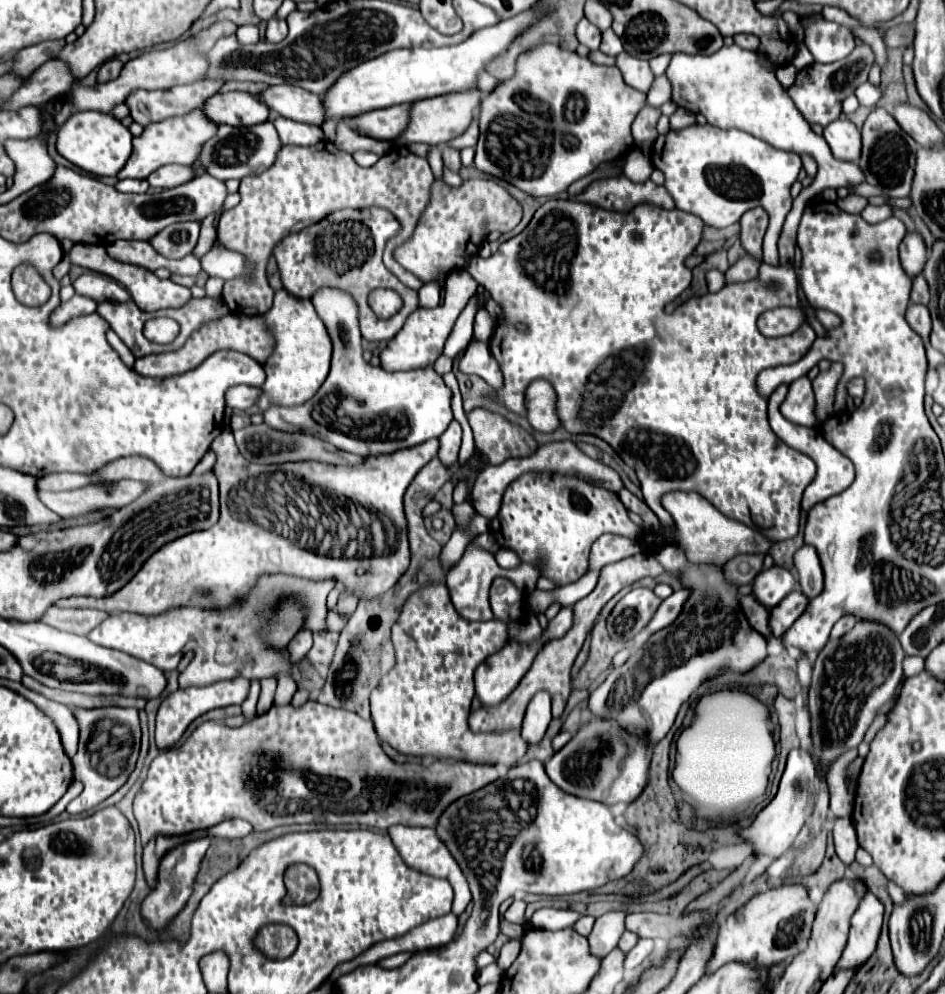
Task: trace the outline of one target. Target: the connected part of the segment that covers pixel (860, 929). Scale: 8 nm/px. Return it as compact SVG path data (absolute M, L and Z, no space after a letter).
M867 891L851 917L849 939L833 973L861 967L869 959L869 955L875 951L881 925L883 925L883 905L873 893Z

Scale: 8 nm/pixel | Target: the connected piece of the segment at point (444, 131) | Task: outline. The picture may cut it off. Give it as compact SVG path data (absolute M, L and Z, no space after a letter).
M479 89L449 93L449 95L439 95L433 99L417 101L409 109L409 123L407 123L405 131L397 137L397 143L401 143L401 145L411 145L411 143L443 145L443 143L459 137L469 127L477 105L479 105Z

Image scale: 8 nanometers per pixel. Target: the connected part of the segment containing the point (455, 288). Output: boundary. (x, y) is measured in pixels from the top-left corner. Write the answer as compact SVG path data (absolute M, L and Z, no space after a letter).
M457 269L453 273L449 273L449 277L445 279L445 303L441 303L435 309L417 309L413 311L403 329L389 341L389 345L381 351L381 367L385 367L387 371L407 371L407 369L417 369L417 367L429 367L435 363L435 359L443 353L443 345L449 337L449 333L453 331L453 325L459 317L459 313L463 311L463 307L467 305L469 297L475 295L477 291L477 281L473 277L467 277L469 273L465 273L465 269Z

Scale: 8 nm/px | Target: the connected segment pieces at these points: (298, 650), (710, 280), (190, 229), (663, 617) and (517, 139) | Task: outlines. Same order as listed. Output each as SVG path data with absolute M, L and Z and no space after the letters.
M299 631L293 639L293 643L289 645L289 651L293 653L293 663L297 663L299 659L305 657L305 653L311 649L313 645L313 639L311 639L311 633L309 631Z
M709 269L707 271L707 285L709 285L709 291L719 291L723 285L725 285L725 281L723 281L723 273L721 271L717 271L717 269Z
M181 223L169 225L157 237L151 237L151 245L167 259L181 259L191 253L197 245L199 223Z
M679 589L679 591L675 591L669 599L665 599L665 601L659 605L657 615L653 615L653 619L651 619L649 625L645 627L645 631L655 633L655 631L661 631L663 627L671 625L671 623L677 619L677 615L681 613L681 607L683 607L683 603L687 601L687 597L689 597L689 591Z
M541 45L541 47L535 47L527 53L523 53L519 59L517 59L517 73L513 79L509 81L503 81L493 93L489 93L483 103L481 103L481 115L479 115L479 127L481 127L481 137L479 137L479 143L477 143L477 153L475 153L475 167L483 173L489 173L497 179L503 179L511 185L515 185L517 189L533 195L533 197L553 197L557 193L563 193L567 191L567 187L571 183L575 183L577 179L589 175L599 163L603 161L613 161L613 159L619 159L633 143L633 137L631 137L631 123L633 119L637 117L637 113L645 107L645 93L629 87L623 77L621 77L621 71L617 67L605 67L605 65L597 65L585 57L579 57L577 53L571 53L571 51L565 51L557 45Z

